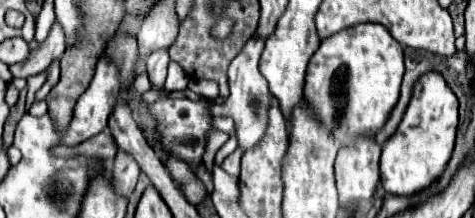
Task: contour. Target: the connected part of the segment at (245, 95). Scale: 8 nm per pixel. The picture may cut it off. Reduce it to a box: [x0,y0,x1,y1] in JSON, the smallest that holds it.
[211,37,271,151]

